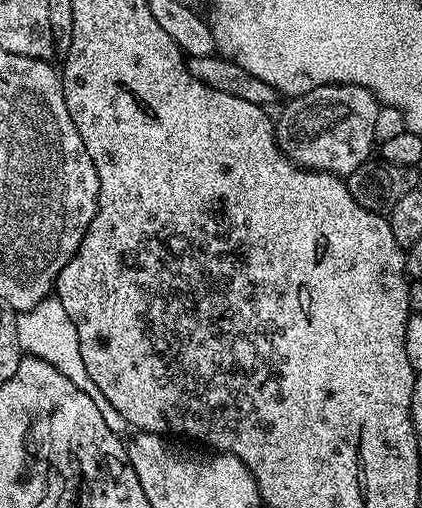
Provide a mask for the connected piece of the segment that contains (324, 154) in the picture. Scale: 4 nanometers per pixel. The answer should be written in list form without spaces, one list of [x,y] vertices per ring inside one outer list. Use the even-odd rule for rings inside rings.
[[[329,84],[293,97],[287,104],[290,105],[276,116],[274,133],[278,148],[298,167],[345,178],[371,159],[370,151],[376,148],[374,131],[380,105],[367,88]]]

